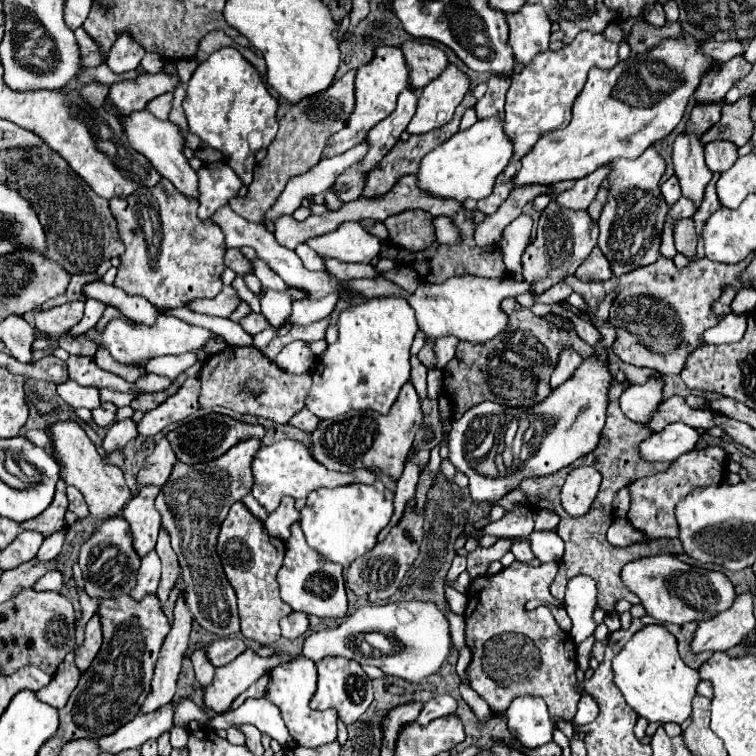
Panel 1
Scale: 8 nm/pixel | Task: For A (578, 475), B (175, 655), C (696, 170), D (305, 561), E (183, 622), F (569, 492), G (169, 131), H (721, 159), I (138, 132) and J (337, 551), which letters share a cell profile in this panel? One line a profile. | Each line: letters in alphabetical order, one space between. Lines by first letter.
A F
B E
C
D
G I
H
J

